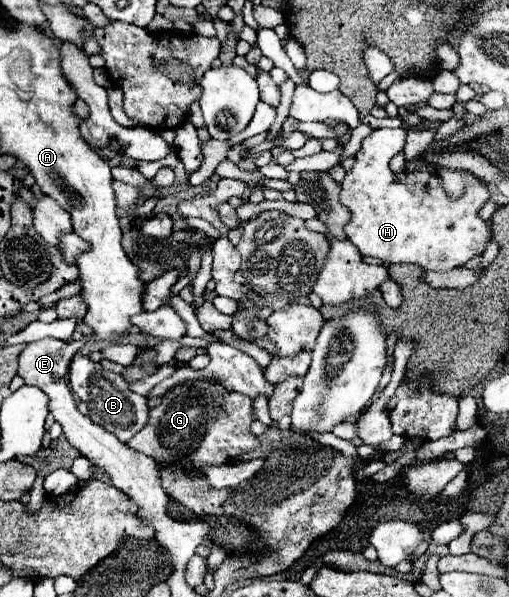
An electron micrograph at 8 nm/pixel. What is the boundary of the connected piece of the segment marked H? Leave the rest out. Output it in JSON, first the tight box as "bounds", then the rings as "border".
{"bounds":[340,130,490,270],"border":[[[382,130],[372,132],[362,140],[362,148],[356,154],[356,162],[352,170],[342,180],[340,202],[350,210],[350,220],[346,222],[346,238],[360,250],[362,256],[380,258],[386,266],[390,264],[416,264],[424,270],[454,270],[470,262],[476,254],[486,250],[486,242],[490,240],[490,228],[480,218],[482,204],[488,202],[490,192],[484,182],[476,180],[470,172],[466,176],[466,188],[460,198],[450,198],[444,192],[442,178],[430,172],[392,172],[386,168],[382,144],[376,138],[384,138]]]}

